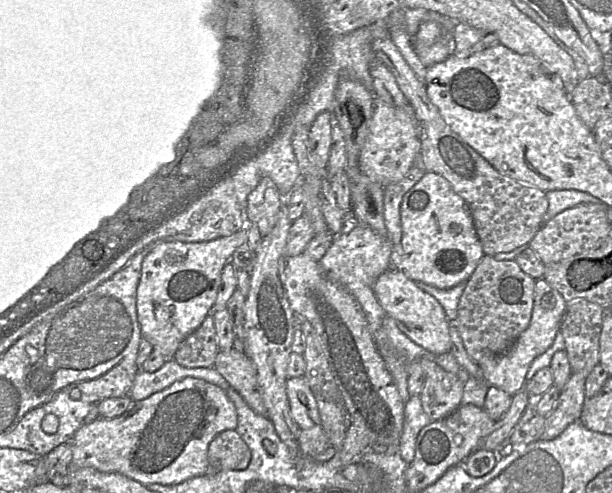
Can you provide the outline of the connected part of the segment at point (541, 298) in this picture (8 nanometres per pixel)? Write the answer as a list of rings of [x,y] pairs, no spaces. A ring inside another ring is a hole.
[[[543,278],[535,280],[534,302],[528,327],[517,337],[512,346],[499,355],[489,355],[477,363],[482,370],[483,379],[512,397],[521,391],[526,383],[525,376],[531,363],[544,353],[554,342],[564,317],[566,302],[561,294],[551,287]]]

